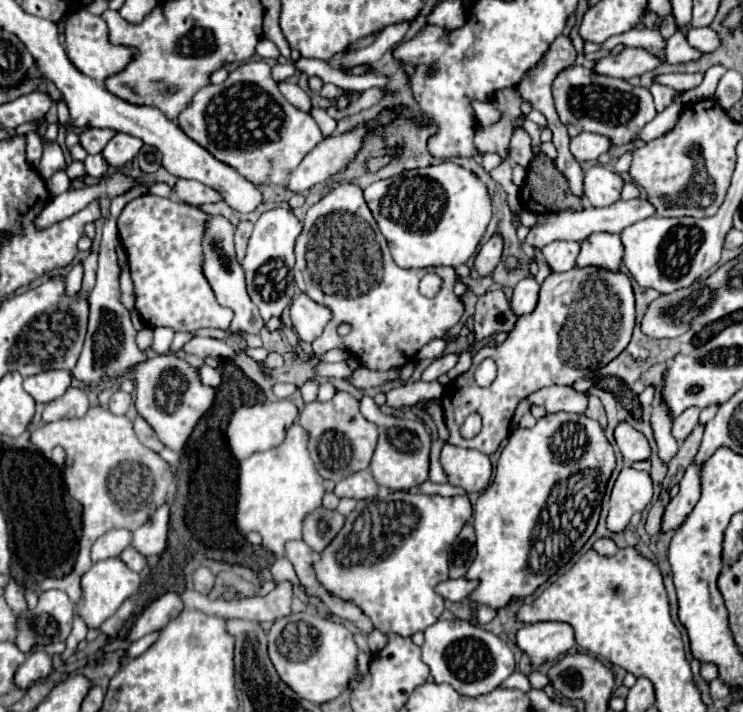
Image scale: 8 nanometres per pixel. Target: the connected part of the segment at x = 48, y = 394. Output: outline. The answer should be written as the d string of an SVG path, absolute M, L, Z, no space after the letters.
M46 370L44 374L34 374L24 378L24 390L42 404L48 404L60 398L68 386L72 384L72 376L66 370Z

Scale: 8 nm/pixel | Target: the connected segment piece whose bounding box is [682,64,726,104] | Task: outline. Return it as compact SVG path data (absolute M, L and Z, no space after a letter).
M718 64L718 66L712 66L712 68L706 72L704 82L702 82L698 88L694 88L694 90L684 92L684 94L682 94L682 100L688 104L688 102L702 100L702 98L712 98L712 96L714 96L714 90L716 90L716 84L718 84L718 80L724 76L724 72L726 72L724 66L720 66L720 64Z

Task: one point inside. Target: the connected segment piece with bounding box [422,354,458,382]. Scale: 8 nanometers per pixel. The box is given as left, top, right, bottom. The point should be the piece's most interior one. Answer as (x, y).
(441, 365)

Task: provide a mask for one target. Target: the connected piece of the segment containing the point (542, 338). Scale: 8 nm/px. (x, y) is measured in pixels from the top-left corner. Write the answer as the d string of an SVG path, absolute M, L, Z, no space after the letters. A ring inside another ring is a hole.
M584 266L578 268L578 294L576 282L574 286L570 278L566 278L566 282L566 290L562 290L560 286L564 286L564 276L550 276L542 284L534 312L518 320L506 342L502 346L480 348L472 356L470 370L446 386L442 410L450 430L450 442L454 446L476 448L484 454L492 454L500 442L508 438L512 414L520 400L540 388L552 384L570 386L578 378L592 376L628 346L636 320L630 278L620 270L612 272L600 270L598 266ZM484 358L492 358L498 368L496 380L486 388L478 386L474 380L474 370ZM474 412L482 418L482 430L472 440L466 440L460 436L460 426Z

